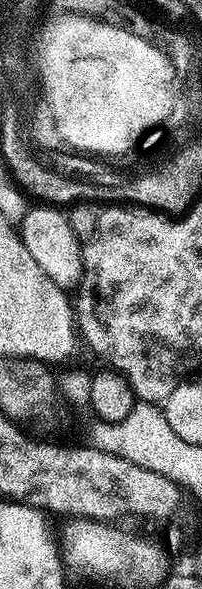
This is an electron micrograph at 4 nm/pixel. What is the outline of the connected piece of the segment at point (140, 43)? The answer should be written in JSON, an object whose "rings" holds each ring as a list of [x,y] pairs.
{"rings":[[[78,16],[68,24],[59,25],[45,41],[45,47],[42,46],[39,52],[46,60],[47,78],[51,80],[48,103],[55,115],[58,133],[70,148],[97,157],[121,155],[131,150],[152,127],[173,115],[167,108],[175,98],[172,61],[149,39],[113,28],[100,19]]]}

